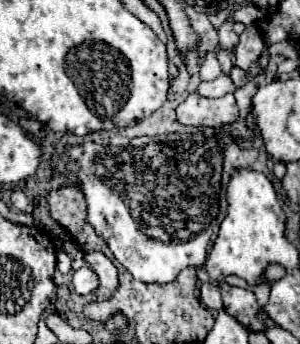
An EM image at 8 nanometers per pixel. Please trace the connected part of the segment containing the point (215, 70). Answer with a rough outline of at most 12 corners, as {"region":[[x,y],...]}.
{"region":[[203,54],[199,76],[217,78],[221,74],[215,54]]}

